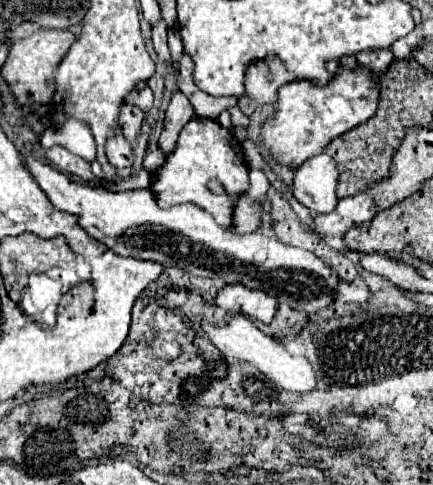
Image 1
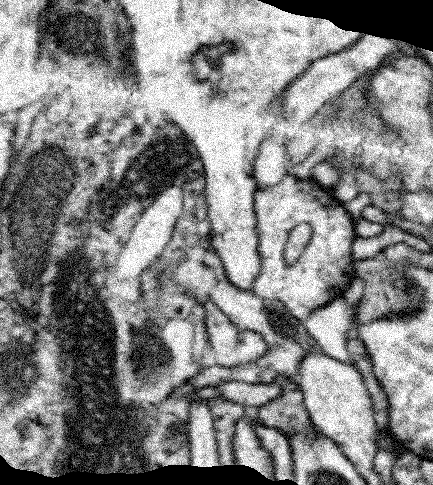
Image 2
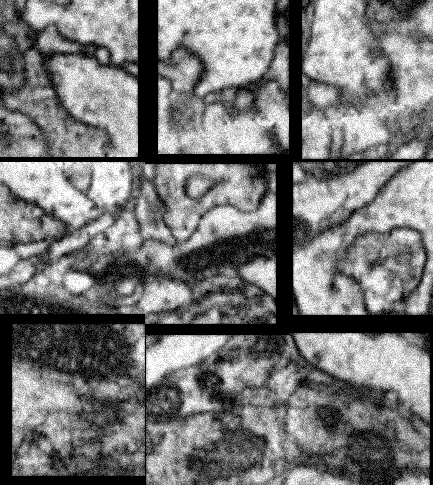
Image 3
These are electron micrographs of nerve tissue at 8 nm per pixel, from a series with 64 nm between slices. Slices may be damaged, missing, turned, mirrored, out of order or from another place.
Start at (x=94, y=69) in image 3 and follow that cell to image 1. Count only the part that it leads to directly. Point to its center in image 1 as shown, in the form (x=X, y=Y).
(x=307, y=117)

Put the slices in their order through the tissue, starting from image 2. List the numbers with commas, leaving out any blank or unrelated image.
2, 3, 1

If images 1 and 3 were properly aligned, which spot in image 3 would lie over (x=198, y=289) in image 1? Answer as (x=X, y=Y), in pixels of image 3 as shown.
(x=211, y=293)

